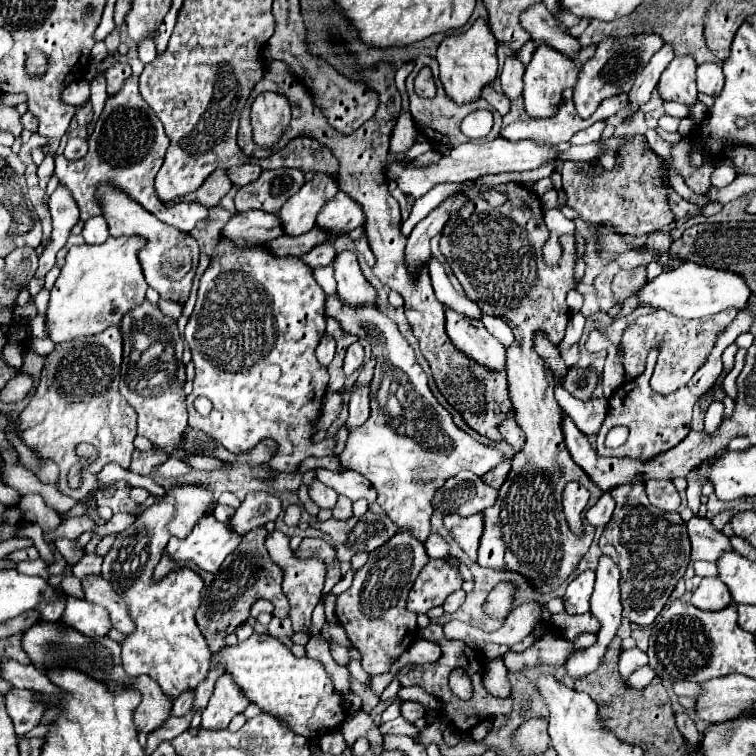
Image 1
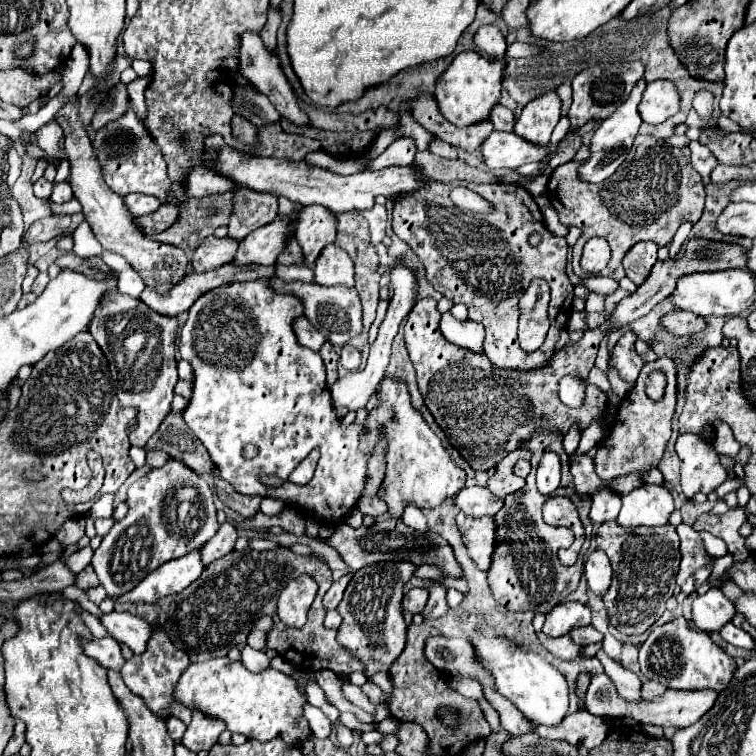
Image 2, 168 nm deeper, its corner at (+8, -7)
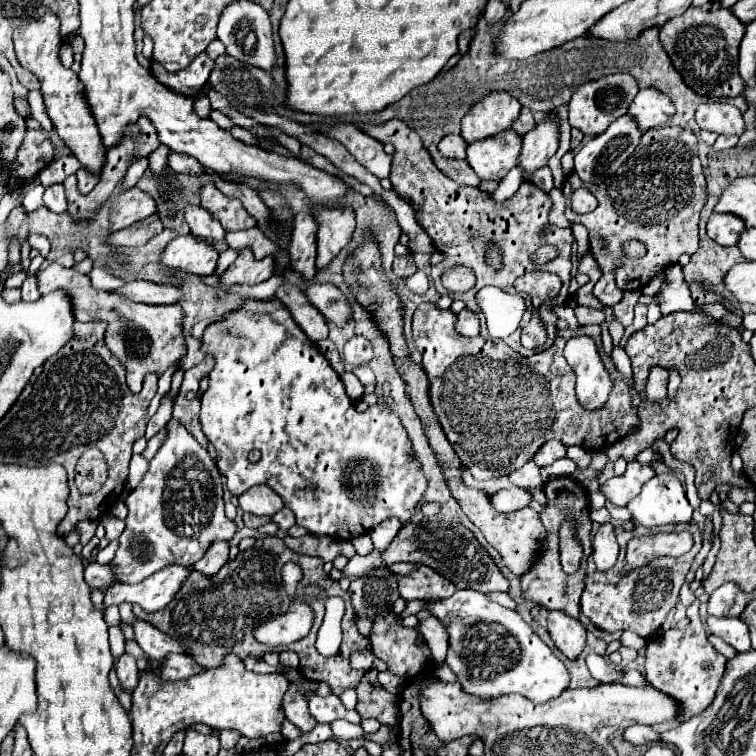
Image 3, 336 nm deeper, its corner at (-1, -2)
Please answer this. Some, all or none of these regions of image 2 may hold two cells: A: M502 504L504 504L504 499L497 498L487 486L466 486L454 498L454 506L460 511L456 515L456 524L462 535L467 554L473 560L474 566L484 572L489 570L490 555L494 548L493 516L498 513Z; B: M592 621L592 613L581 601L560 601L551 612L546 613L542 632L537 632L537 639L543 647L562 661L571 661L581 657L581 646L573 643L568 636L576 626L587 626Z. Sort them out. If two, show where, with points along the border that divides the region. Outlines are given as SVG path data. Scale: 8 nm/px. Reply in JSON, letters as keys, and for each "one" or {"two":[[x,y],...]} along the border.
{"A":{"two":[[459,512],[469,517],[492,516]]},"B":{"two":[[542,632],[553,637],[563,634],[567,635]]}}

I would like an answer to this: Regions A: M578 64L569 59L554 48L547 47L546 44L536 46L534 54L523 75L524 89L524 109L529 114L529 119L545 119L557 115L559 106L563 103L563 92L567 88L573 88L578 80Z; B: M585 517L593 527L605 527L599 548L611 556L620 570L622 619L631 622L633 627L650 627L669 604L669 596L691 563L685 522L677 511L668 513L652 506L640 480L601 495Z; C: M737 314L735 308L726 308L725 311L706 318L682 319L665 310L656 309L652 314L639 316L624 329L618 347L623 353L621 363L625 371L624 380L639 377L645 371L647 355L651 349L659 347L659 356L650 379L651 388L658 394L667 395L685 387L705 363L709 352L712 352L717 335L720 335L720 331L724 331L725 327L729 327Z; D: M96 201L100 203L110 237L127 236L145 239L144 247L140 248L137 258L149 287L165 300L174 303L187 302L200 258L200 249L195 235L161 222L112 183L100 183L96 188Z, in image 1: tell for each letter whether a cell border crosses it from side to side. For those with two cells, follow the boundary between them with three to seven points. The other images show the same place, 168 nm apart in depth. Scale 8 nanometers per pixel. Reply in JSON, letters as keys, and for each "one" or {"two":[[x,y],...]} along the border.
{"A":"one","B":{"two":[[610,493],[615,501],[615,507],[605,527]]},"C":"one","D":"one"}

